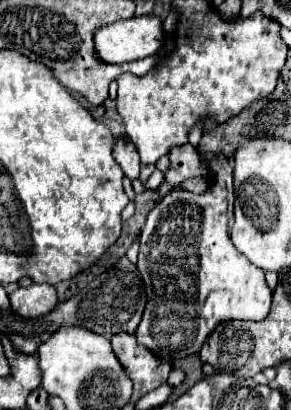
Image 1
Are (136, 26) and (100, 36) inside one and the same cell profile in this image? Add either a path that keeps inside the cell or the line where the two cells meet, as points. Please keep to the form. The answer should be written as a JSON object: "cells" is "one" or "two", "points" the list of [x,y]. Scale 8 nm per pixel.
{"cells":"one","points":[[138,32]]}

